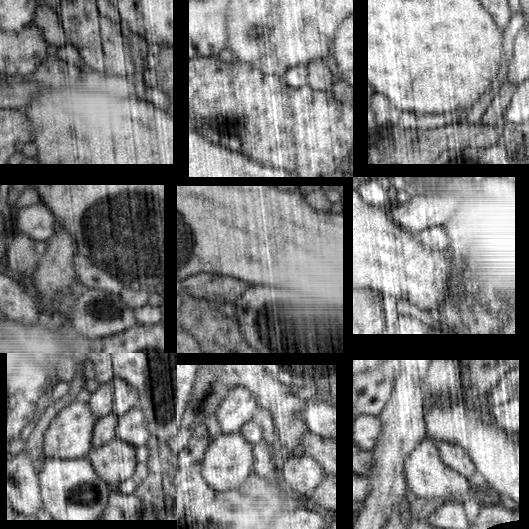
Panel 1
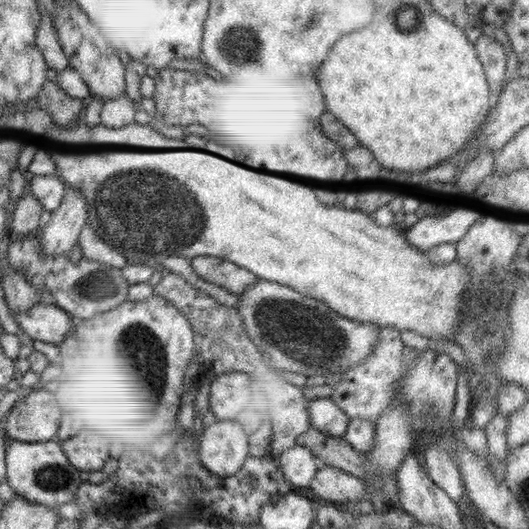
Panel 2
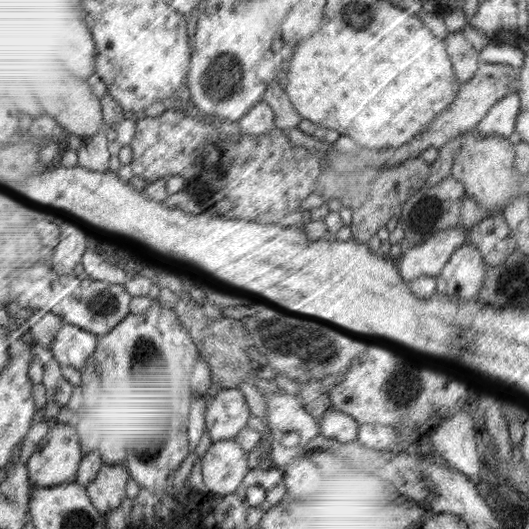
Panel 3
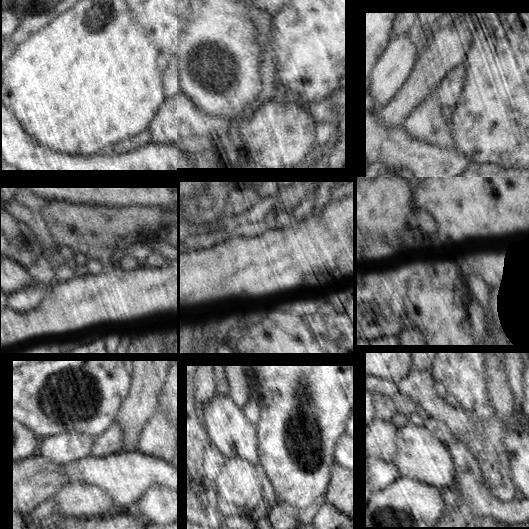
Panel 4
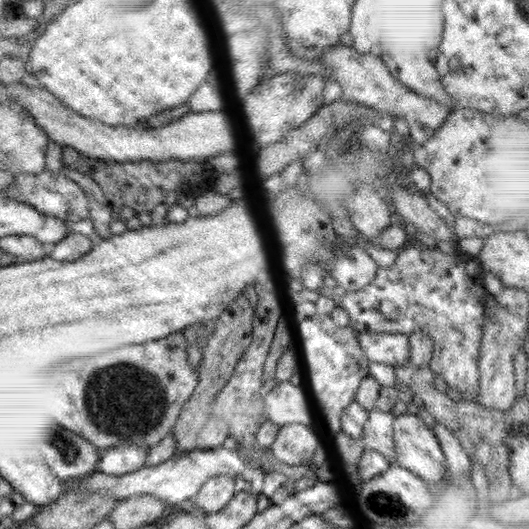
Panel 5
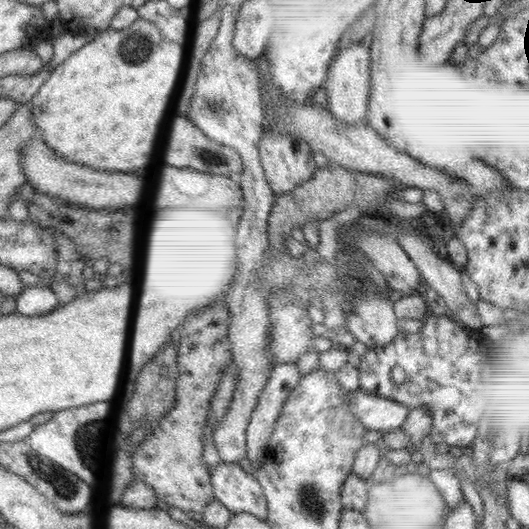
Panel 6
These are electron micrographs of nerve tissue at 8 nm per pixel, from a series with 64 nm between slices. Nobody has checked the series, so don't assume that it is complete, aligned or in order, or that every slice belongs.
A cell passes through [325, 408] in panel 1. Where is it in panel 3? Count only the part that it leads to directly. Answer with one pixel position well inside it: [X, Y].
[335, 425]

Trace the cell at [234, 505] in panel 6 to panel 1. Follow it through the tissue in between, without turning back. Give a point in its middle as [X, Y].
[236, 409]

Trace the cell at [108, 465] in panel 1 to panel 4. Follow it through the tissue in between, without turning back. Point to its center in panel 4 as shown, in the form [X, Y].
[345, 494]

